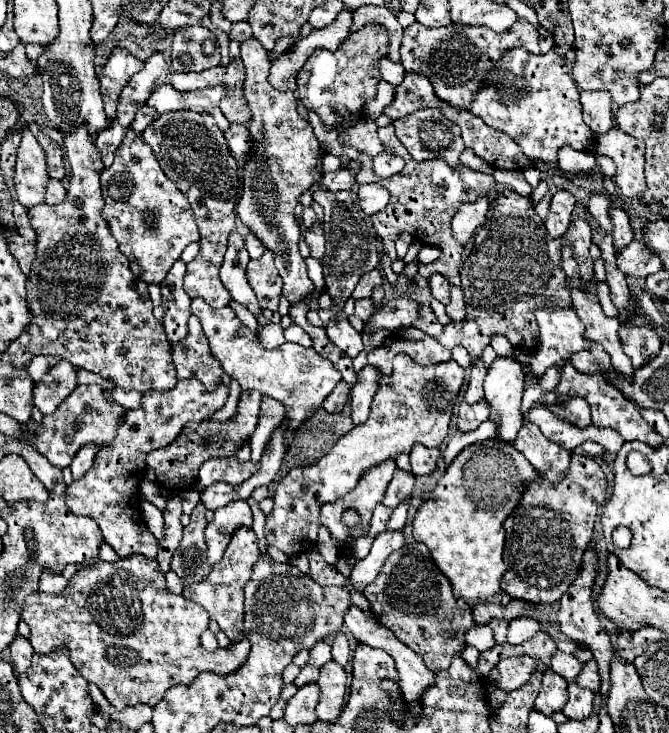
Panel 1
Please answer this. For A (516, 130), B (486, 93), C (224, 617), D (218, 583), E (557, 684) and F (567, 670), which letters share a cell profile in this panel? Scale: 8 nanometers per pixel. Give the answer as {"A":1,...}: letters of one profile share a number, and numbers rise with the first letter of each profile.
{"A":1,"B":1,"C":2,"D":2,"E":3,"F":4}

